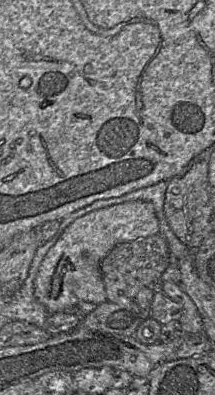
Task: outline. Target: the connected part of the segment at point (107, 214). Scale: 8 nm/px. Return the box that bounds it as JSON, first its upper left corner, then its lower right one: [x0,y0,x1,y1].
[34,200,159,315]

